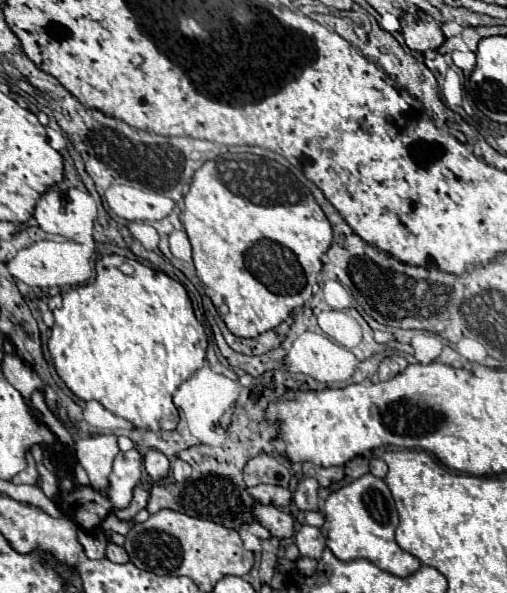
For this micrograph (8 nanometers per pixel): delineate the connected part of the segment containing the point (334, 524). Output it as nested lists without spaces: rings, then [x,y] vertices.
[[[363,474],[355,482],[333,492],[323,506],[325,524],[321,528],[327,548],[343,562],[351,562],[357,558],[367,558],[381,570],[395,576],[409,576],[417,572],[419,560],[409,552],[401,550],[395,542],[395,528],[399,524],[397,510],[389,486],[385,480],[375,478],[373,474]]]

